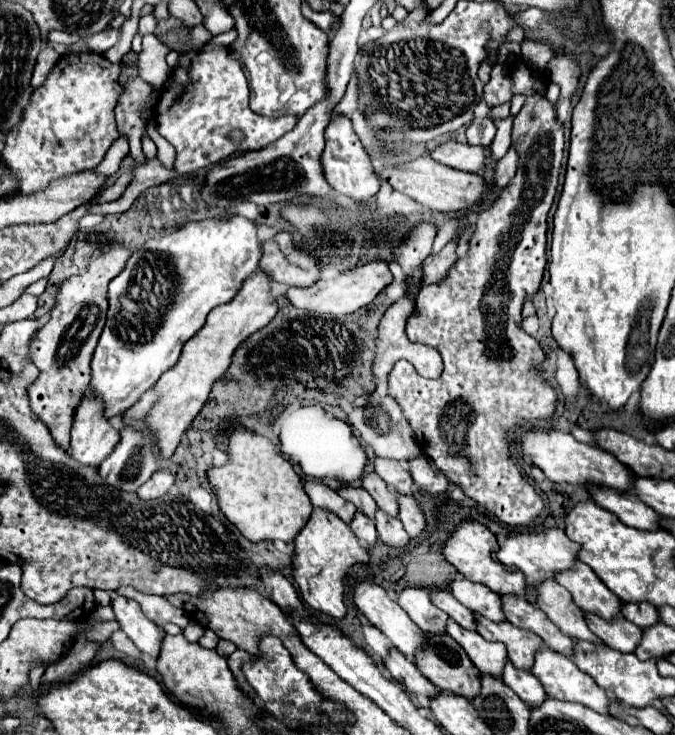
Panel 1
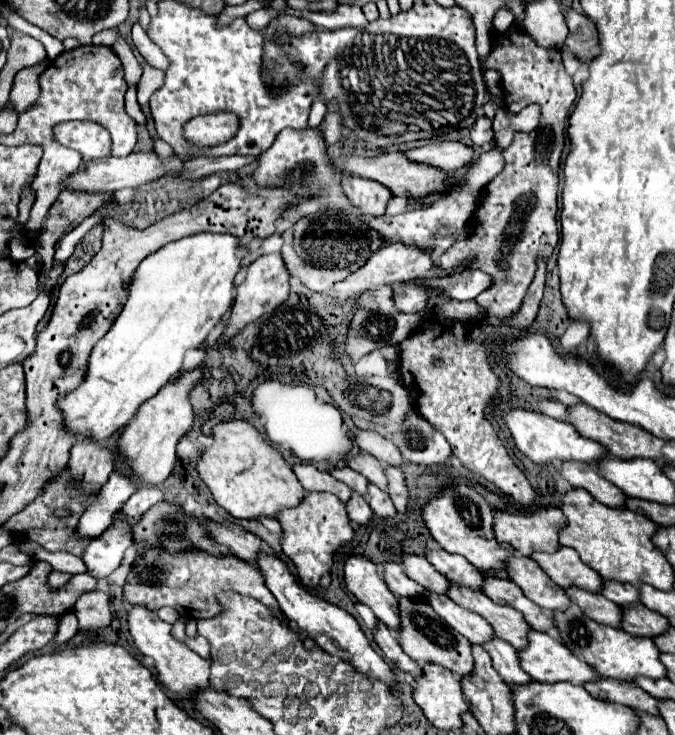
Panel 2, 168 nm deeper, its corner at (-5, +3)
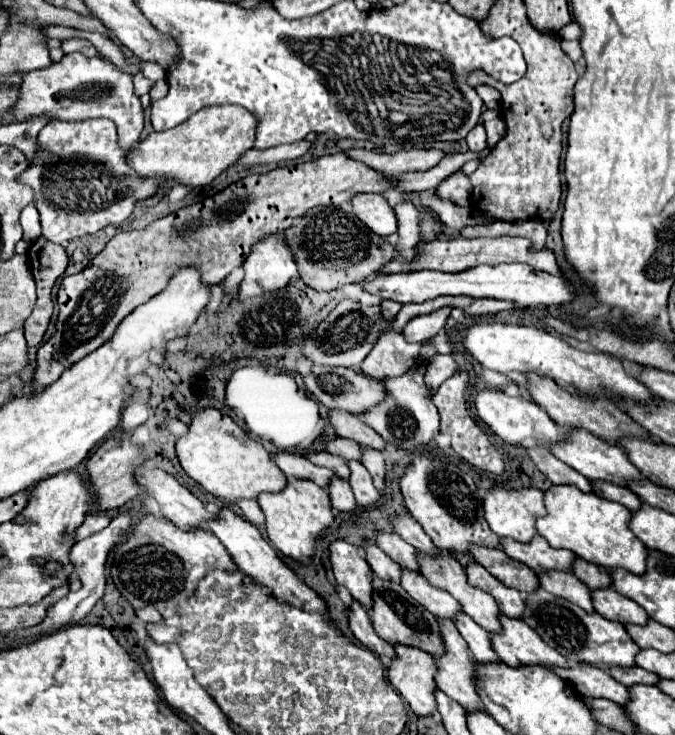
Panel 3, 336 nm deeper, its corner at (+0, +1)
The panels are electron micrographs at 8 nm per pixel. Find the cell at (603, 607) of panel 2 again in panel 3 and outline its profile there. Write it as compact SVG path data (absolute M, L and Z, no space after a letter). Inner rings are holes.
M545 572L545 574L539 574L539 582L541 582L543 590L581 606L589 614L595 612L589 588L581 580L577 580L575 574L571 574L571 572L569 574L565 574L565 572Z

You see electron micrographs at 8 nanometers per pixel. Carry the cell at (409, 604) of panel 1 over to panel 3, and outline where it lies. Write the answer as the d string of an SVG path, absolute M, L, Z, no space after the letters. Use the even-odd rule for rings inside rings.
M367 546L363 552L375 576L385 578L385 580L401 580L401 566L393 564L393 560L383 550L379 550L377 546Z

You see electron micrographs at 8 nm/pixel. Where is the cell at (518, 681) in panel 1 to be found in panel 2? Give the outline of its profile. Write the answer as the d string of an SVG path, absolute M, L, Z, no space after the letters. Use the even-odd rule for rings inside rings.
M494 636L492 640L486 640L486 644L482 644L482 646L490 654L494 670L502 676L502 680L506 684L514 686L514 684L528 684L530 682L530 676L526 676L526 672L522 672L522 668L518 664L516 650L510 644L506 644L504 640Z

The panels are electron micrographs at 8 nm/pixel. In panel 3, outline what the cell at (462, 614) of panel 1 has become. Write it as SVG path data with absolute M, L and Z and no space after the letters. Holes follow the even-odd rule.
M379 534L377 536L377 546L401 568L407 568L411 572L419 572L417 564L417 550L409 546L405 540L399 538L399 534Z

